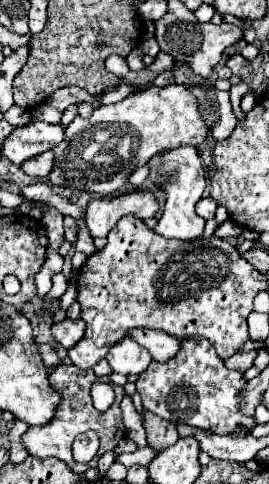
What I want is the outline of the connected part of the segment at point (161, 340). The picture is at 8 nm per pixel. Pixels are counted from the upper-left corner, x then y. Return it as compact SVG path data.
M129 329L127 337L137 341L141 347L145 347L155 361L169 361L179 351L179 339L153 329Z

